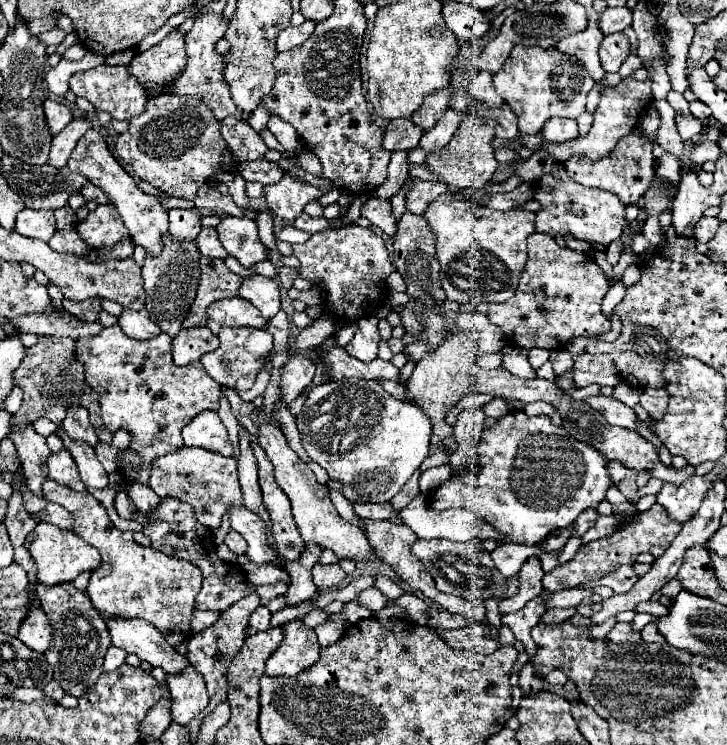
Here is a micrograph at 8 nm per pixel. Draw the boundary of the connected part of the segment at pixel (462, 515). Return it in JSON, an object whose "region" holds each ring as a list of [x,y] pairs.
{"region":[[[418,495],[408,507],[400,511],[400,517],[404,519],[404,525],[408,525],[420,539],[450,539],[450,541],[470,541],[474,537],[486,541],[486,539],[496,539],[500,541],[500,533],[486,523],[482,517],[468,509],[448,509],[448,511],[436,511],[430,507],[428,499],[424,495]]]}

